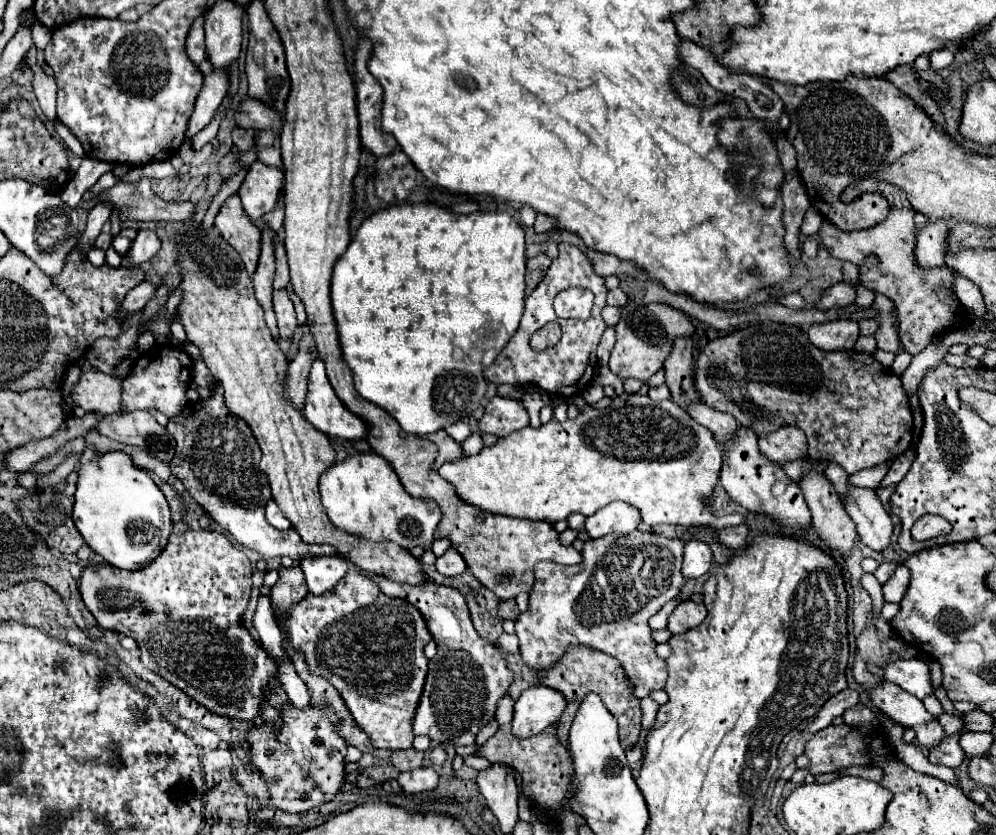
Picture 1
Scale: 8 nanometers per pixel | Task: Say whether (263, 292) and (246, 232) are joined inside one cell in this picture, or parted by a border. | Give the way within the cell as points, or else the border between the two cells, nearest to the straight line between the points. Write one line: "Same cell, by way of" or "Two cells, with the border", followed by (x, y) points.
Two cells, with the border (252, 276), (255, 274), (256, 268), (258, 267), (261, 252), (262, 233), (258, 227), (258, 224)

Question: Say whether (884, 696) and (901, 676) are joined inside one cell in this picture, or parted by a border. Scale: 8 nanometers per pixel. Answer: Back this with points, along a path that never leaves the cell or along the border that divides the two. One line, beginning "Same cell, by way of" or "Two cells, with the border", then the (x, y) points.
Two cells, with the border (883, 681), (891, 682), (892, 684), (899, 686), (902, 690), (908, 692), (908, 694), (912, 694), (912, 696), (916, 696), (917, 699), (922, 700)

